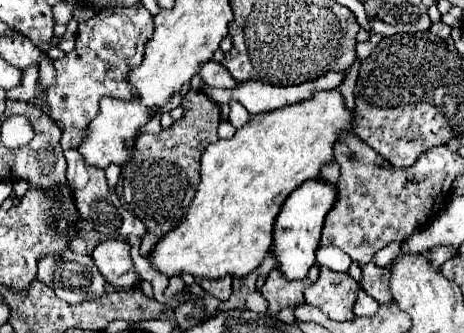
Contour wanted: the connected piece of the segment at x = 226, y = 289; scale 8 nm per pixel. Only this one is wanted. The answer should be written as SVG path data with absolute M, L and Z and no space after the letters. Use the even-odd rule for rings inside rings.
M224 276L224 278L218 278L218 280L202 280L202 278L196 278L196 282L206 292L214 294L220 300L226 300L232 294L232 278L230 276Z

